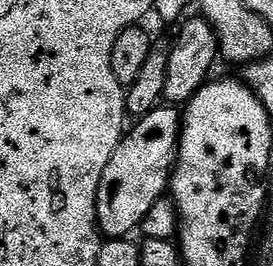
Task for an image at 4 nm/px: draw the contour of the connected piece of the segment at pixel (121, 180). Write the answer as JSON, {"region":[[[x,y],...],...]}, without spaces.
{"region":[[[161,104],[156,109],[151,110],[144,118],[139,119],[135,123],[136,127],[129,129],[125,133],[124,137],[120,139],[118,148],[114,148],[114,156],[110,156],[110,164],[106,164],[106,172],[102,172],[102,184],[98,184],[98,200],[96,201],[96,222],[100,225],[101,235],[105,239],[110,238],[127,238],[133,232],[131,230],[139,231],[141,229],[146,212],[150,212],[150,208],[154,208],[154,204],[158,199],[165,197],[166,191],[170,186],[170,179],[172,177],[172,171],[176,164],[178,157],[178,151],[180,148],[180,124],[182,121],[182,114],[175,105]]]}

